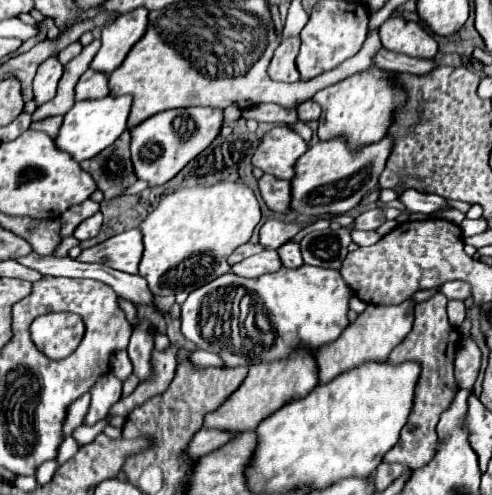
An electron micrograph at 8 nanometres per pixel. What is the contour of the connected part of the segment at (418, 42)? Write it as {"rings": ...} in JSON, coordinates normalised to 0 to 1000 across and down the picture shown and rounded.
{"rings":[[[793,32],[768,57],[776,93],[785,101],[833,109],[841,117],[882,117],[890,105],[890,89],[850,44],[821,40],[813,32]]]}

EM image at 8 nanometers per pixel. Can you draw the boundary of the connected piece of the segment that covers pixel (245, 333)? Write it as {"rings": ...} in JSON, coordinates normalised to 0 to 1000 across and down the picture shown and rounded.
{"rings":[[[610,537],[606,545],[569,541],[565,549],[537,554],[528,562],[484,562],[480,554],[455,554],[411,582],[386,590],[378,610],[370,614],[370,675],[394,691],[407,707],[435,711],[451,719],[459,739],[488,739],[488,735],[524,735],[524,731],[553,731],[585,723],[602,703],[650,703],[659,695],[679,691],[695,667],[711,655],[707,651],[707,602],[711,582],[695,566],[687,545],[663,545],[642,537]]]}

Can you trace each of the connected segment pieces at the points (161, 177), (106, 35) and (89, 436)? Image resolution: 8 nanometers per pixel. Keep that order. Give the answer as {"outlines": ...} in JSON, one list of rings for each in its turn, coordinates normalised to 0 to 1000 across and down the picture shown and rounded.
{"outlines":[[[[358,218],[358,222],[333,222],[321,226],[280,255],[264,263],[264,323],[272,335],[272,352],[280,364],[301,368],[305,380],[329,376],[341,364],[350,364],[390,319],[398,319],[443,271],[451,259],[451,218]]],[[[276,16],[268,24],[244,28],[240,36],[215,44],[207,57],[207,93],[187,121],[191,141],[232,145],[264,105],[264,97],[297,69],[301,57],[301,20]]],[[[203,848],[199,857],[191,857],[191,861],[175,861],[175,857],[167,857],[163,865],[154,865],[150,869],[150,885],[154,885],[154,893],[159,897],[179,897],[179,893],[187,893],[207,869],[211,869],[211,861],[220,857],[220,848]]]]}

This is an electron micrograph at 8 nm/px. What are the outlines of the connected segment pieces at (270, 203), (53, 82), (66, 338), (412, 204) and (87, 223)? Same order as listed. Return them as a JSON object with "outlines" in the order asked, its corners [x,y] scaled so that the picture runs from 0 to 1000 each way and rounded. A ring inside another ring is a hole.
{"outlines":[[[[537,352],[524,364],[524,372],[528,372],[533,404],[541,408],[541,416],[553,428],[569,428],[569,432],[589,428],[589,404],[593,404],[589,364],[569,364],[569,360],[557,360],[557,356]]],[[[102,113],[77,133],[77,145],[69,158],[69,202],[77,214],[110,198],[122,158],[126,158],[126,129],[118,125],[114,113]]],[[[102,632],[77,638],[61,655],[69,699],[102,727],[122,727],[146,715],[167,687],[171,651],[150,632]]],[[[825,384],[813,404],[829,420],[829,428],[858,428],[858,432],[882,432],[890,424],[902,424],[911,416],[911,404],[886,392],[862,392],[846,384]]],[[[191,432],[183,440],[175,440],[150,469],[150,481],[159,481],[163,489],[167,485],[179,485],[179,481],[191,481],[199,469],[203,469],[203,457],[207,457],[207,432]]]]}

